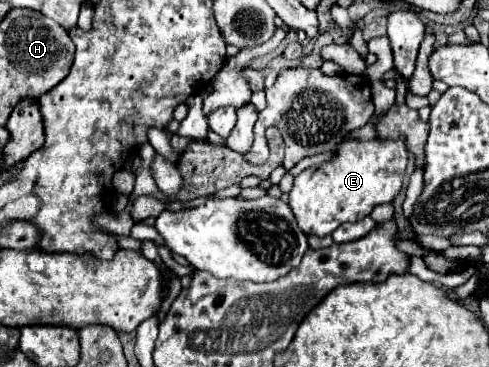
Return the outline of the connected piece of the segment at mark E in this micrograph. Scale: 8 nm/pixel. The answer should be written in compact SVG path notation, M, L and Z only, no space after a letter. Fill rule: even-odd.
M375 137L371 141L347 139L337 147L337 153L329 161L301 171L289 193L289 205L303 233L317 237L331 235L341 223L363 219L375 205L391 203L401 189L407 157L405 137Z

